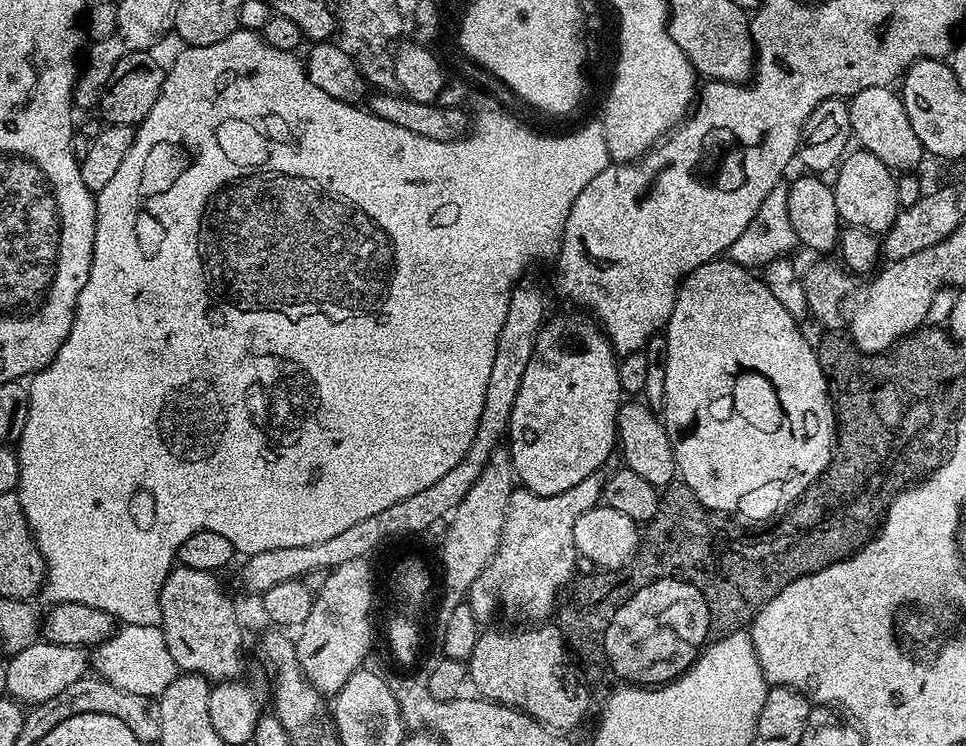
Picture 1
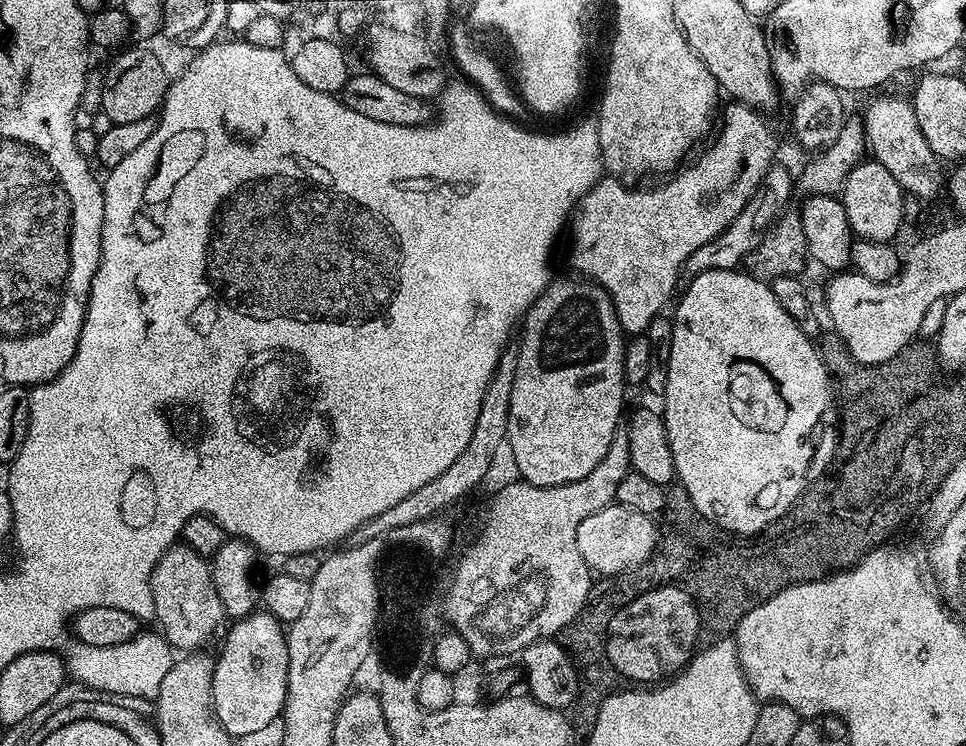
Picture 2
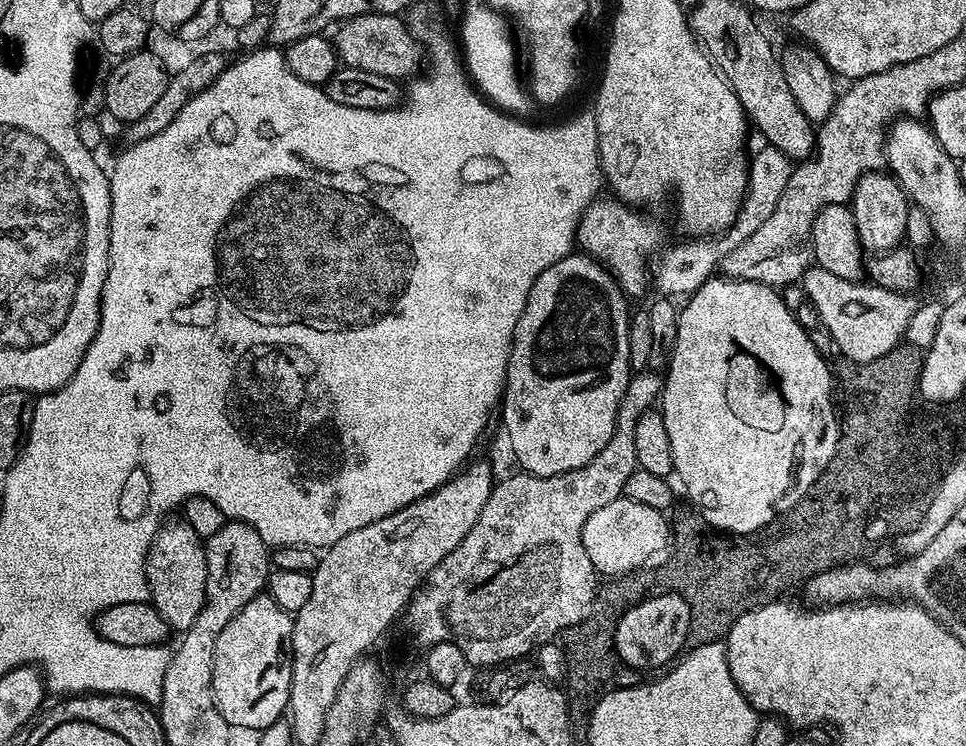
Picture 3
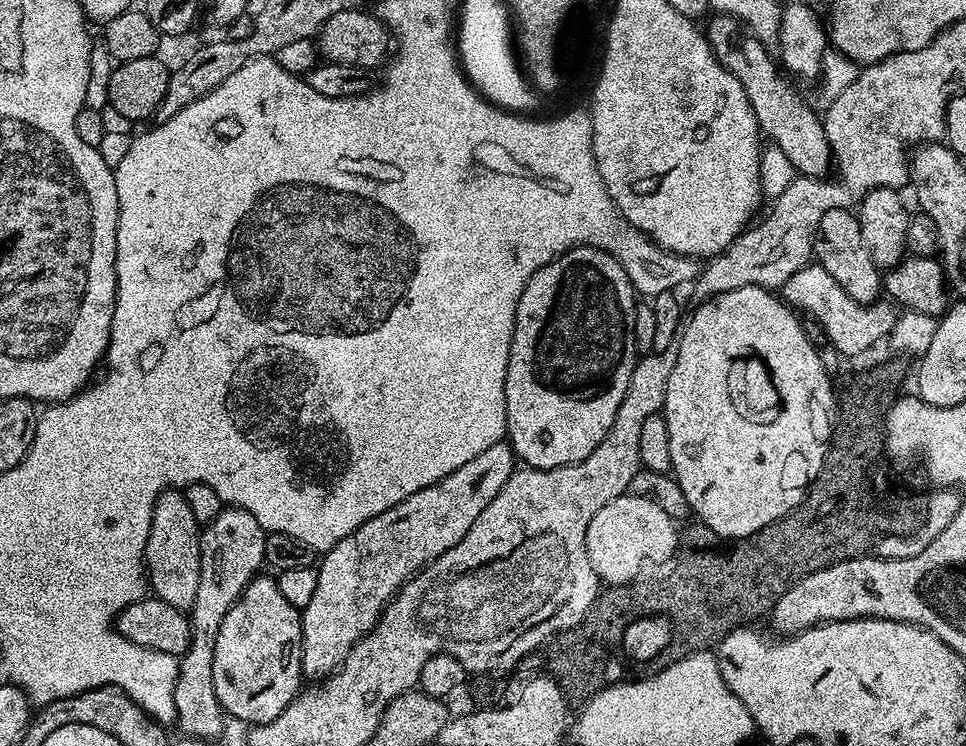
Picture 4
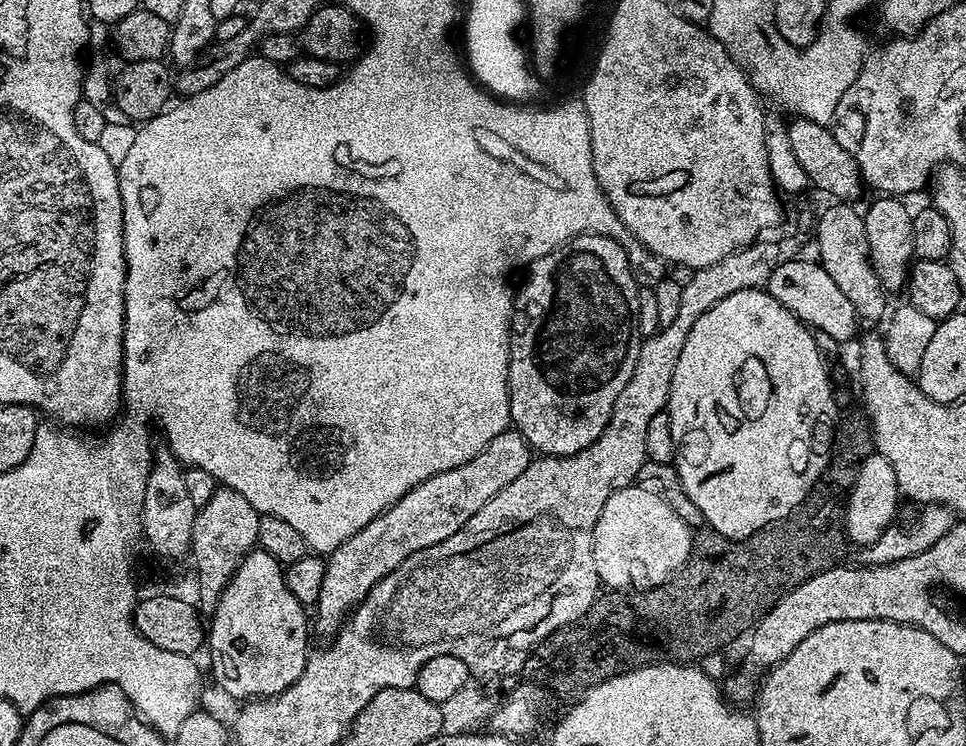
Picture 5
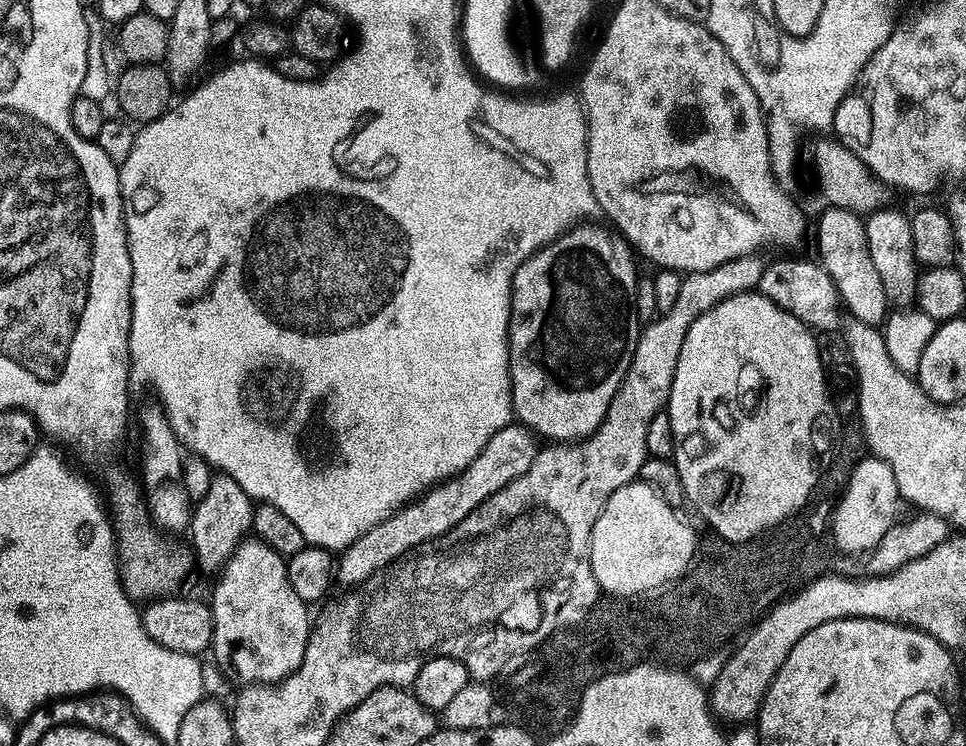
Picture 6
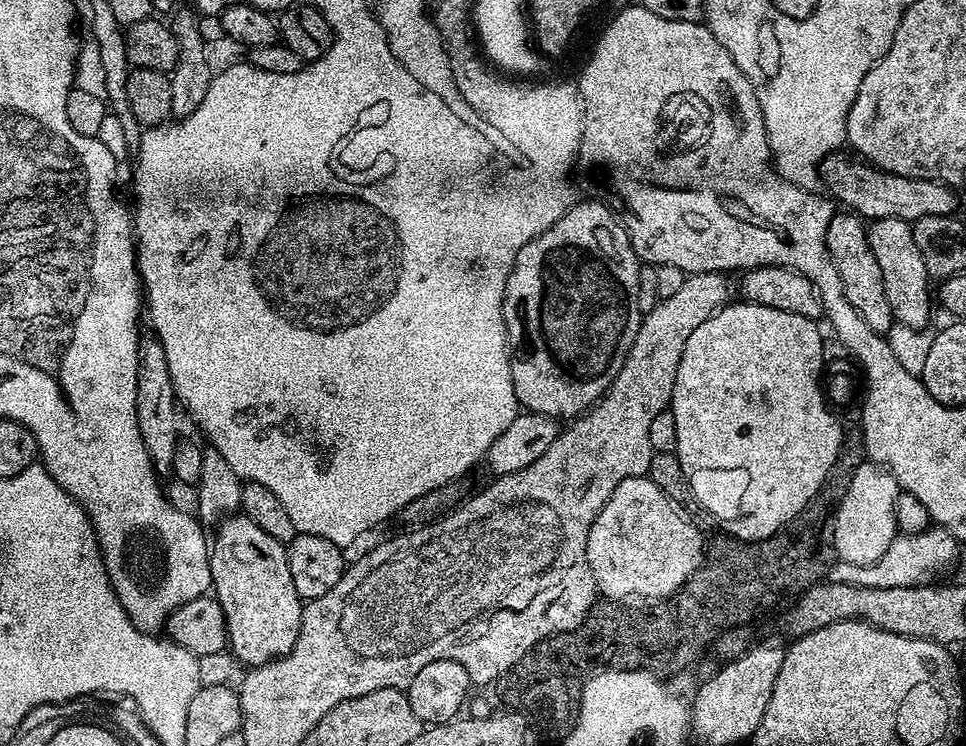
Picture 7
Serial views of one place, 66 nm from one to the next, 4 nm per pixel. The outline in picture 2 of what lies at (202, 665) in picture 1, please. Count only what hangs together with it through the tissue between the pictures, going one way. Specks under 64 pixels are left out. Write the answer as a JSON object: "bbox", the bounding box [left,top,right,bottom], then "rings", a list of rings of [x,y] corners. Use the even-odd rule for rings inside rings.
{"bbox":[151,542,226,650],"rings":[[[177,542],[162,554],[151,578],[152,597],[156,611],[155,623],[160,623],[164,636],[180,650],[200,650],[204,643],[219,630],[225,627],[226,613],[222,598],[214,586],[212,565],[205,557],[200,556],[189,544]]]}

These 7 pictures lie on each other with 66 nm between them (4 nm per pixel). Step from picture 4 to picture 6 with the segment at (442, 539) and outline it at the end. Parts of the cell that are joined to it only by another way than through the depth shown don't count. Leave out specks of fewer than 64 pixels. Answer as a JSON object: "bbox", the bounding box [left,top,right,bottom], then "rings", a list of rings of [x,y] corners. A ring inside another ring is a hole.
{"bbox":[334,422,538,586],"rings":[[[519,422],[507,424],[486,446],[482,446],[482,454],[466,466],[466,470],[459,476],[445,480],[423,493],[415,502],[404,505],[400,511],[386,518],[374,530],[362,534],[353,544],[339,553],[338,563],[334,568],[334,576],[344,586],[358,586],[373,573],[391,564],[403,552],[408,552],[418,544],[424,544],[427,540],[433,540],[435,536],[441,536],[450,531],[466,514],[470,514],[490,494],[502,490],[514,478],[526,474],[530,470],[530,462],[534,462],[538,451],[538,440],[532,429],[525,428]]]}

